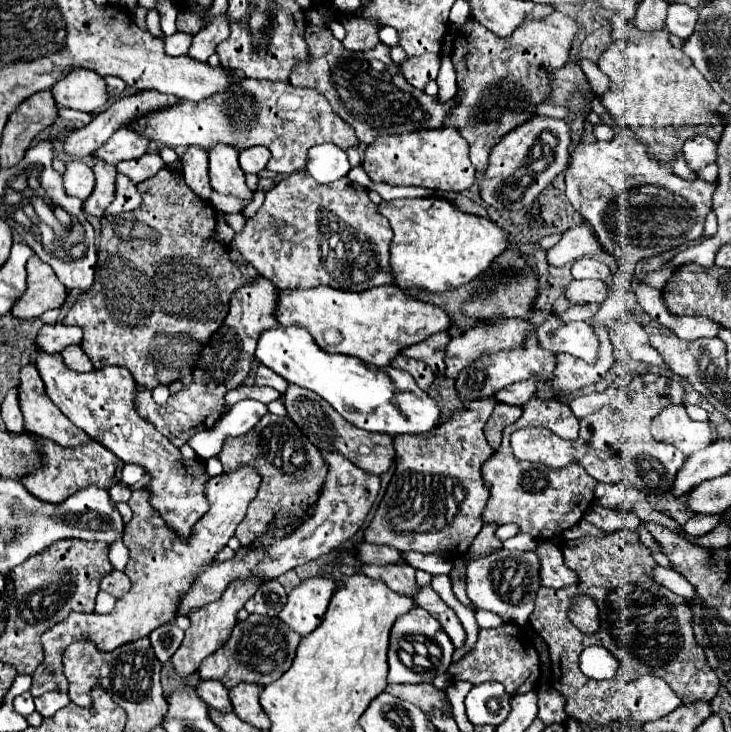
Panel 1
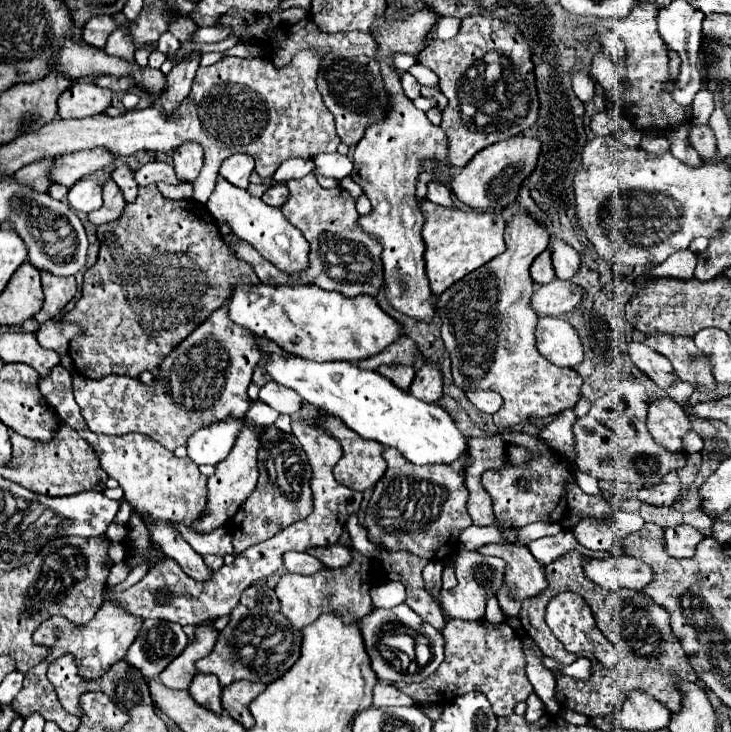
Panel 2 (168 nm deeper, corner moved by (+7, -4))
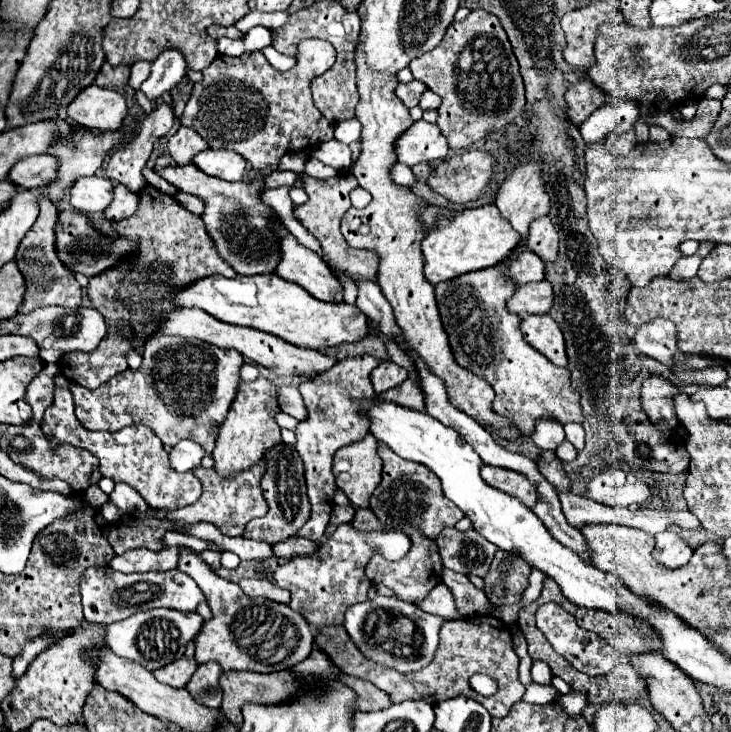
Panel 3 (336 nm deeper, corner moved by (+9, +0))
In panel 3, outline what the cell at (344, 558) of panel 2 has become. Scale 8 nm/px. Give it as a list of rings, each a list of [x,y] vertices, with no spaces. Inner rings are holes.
[[[291,536],[285,542],[273,544],[273,550],[277,550],[279,558],[293,558],[293,556],[301,556],[301,554],[313,554],[317,552],[319,544],[301,536]]]

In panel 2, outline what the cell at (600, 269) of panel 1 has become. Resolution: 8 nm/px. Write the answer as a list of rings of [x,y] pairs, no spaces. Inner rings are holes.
[[[549,240],[549,250],[551,250],[551,260],[553,260],[553,270],[559,280],[571,280],[579,272],[579,254],[565,244],[563,240]]]

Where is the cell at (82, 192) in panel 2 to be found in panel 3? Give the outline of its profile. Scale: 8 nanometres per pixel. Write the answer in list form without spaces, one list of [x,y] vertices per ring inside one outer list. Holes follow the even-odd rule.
[[[85,176],[71,186],[71,208],[81,214],[103,212],[113,200],[113,184],[107,178]]]

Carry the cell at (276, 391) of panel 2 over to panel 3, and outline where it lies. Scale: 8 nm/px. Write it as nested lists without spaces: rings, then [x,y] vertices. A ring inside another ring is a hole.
[[[281,386],[277,400],[279,400],[279,406],[283,412],[291,414],[297,420],[305,418],[307,410],[305,410],[305,404],[303,404],[303,398],[301,398],[297,386]]]

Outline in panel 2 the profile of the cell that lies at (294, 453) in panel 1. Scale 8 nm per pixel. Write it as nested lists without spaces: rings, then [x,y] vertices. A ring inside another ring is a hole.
[[[269,426],[261,434],[259,450],[259,482],[257,494],[250,496],[231,520],[231,534],[235,552],[247,550],[247,546],[259,544],[267,538],[279,534],[293,522],[299,522],[311,514],[313,494],[311,494],[311,466],[299,440],[293,434],[285,434],[275,426]]]

